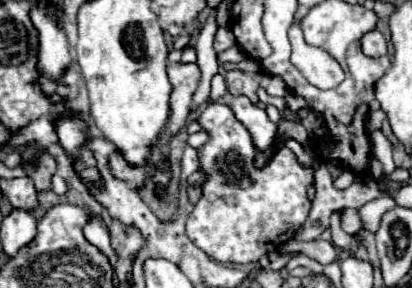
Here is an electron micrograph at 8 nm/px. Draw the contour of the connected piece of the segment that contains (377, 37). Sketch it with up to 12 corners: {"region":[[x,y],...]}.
{"region":[[368,31],[360,39],[368,57],[386,55],[386,39],[380,31]]}

